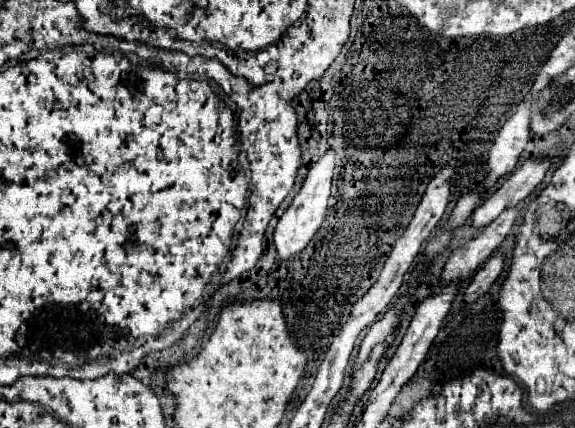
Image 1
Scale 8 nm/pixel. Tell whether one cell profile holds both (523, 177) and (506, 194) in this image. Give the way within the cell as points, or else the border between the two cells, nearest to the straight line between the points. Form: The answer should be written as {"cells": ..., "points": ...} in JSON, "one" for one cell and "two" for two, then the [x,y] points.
{"cells":"one","points":[[515,186]]}

